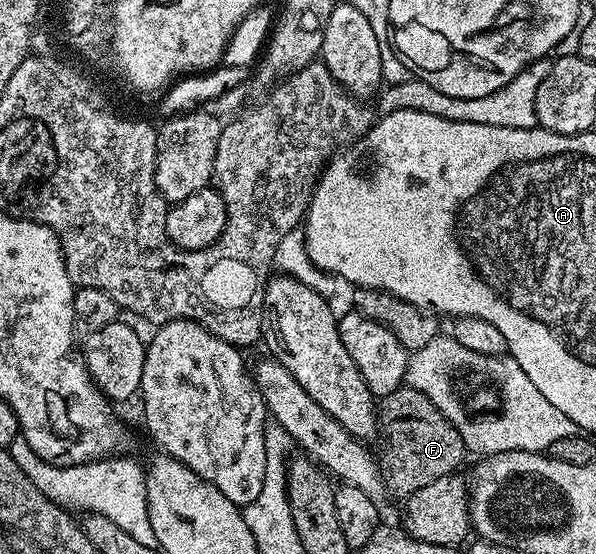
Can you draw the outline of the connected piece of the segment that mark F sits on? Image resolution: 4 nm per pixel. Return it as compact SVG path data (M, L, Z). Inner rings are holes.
M402 387L391 391L391 395L380 398L379 425L386 433L385 446L379 452L379 464L385 488L391 494L398 493L401 499L410 493L435 483L435 479L456 474L461 460L467 457L467 450L459 431L419 391Z

